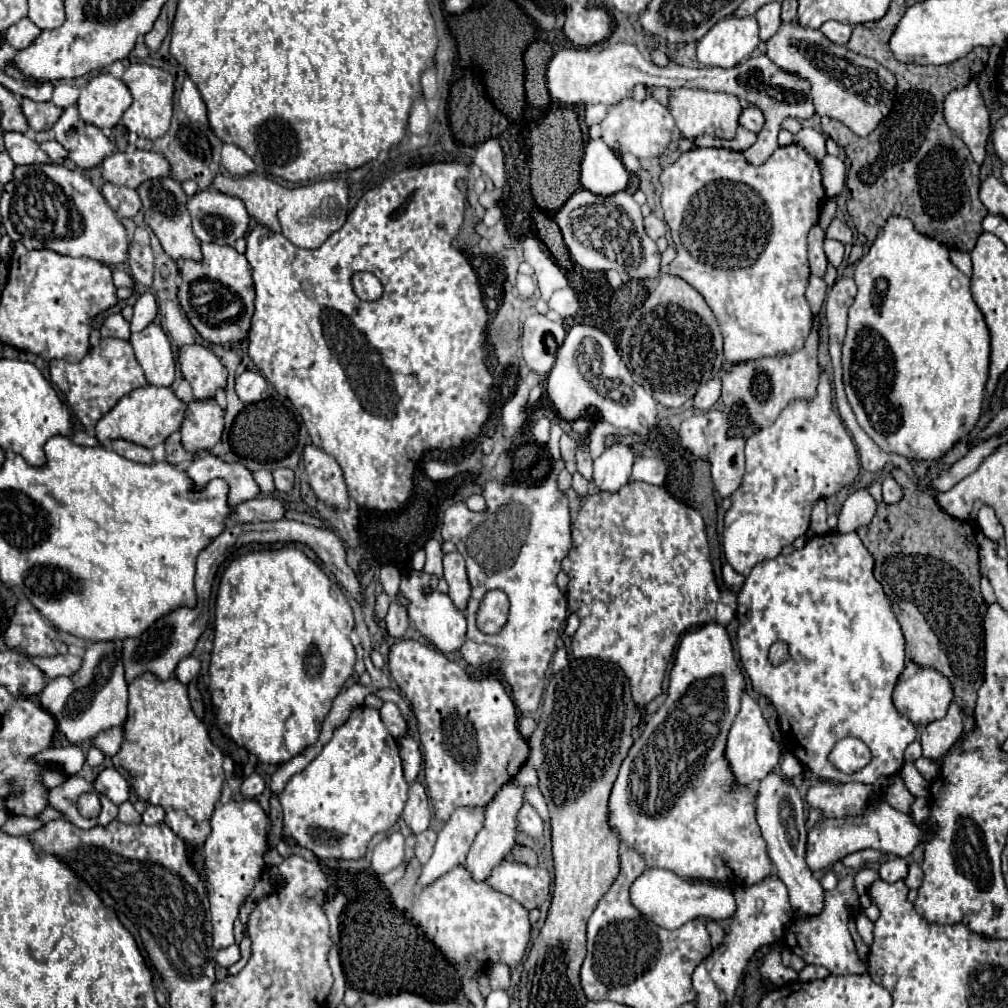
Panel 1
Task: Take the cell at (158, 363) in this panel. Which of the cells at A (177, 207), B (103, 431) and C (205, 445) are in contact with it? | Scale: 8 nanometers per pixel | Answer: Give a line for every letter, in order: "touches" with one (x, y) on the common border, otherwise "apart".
A: apart
B: touches (158, 385)
C: apart

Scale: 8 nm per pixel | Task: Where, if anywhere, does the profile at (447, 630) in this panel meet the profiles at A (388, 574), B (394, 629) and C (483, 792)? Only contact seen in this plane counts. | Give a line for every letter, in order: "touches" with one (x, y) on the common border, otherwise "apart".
A: touches (399, 582)
B: touches (408, 618)
C: touches (436, 648)

